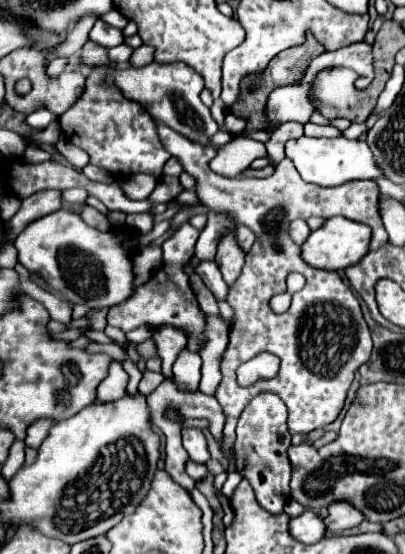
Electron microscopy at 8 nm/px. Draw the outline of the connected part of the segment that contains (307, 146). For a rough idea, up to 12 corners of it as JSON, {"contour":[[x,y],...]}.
{"contour":[[289,139],[287,157],[307,183],[379,179],[363,139]]}

